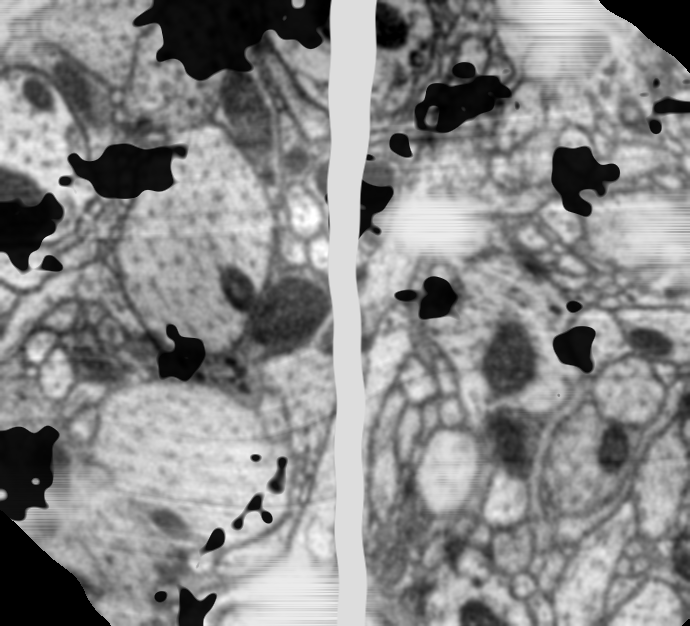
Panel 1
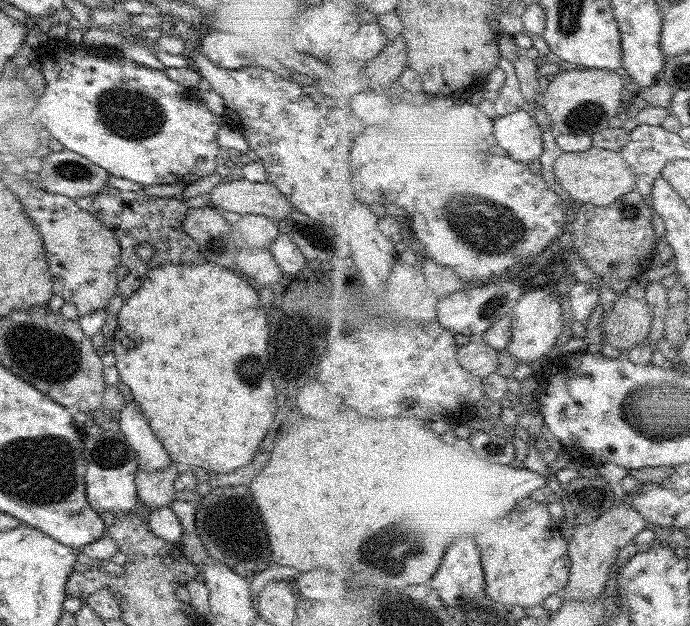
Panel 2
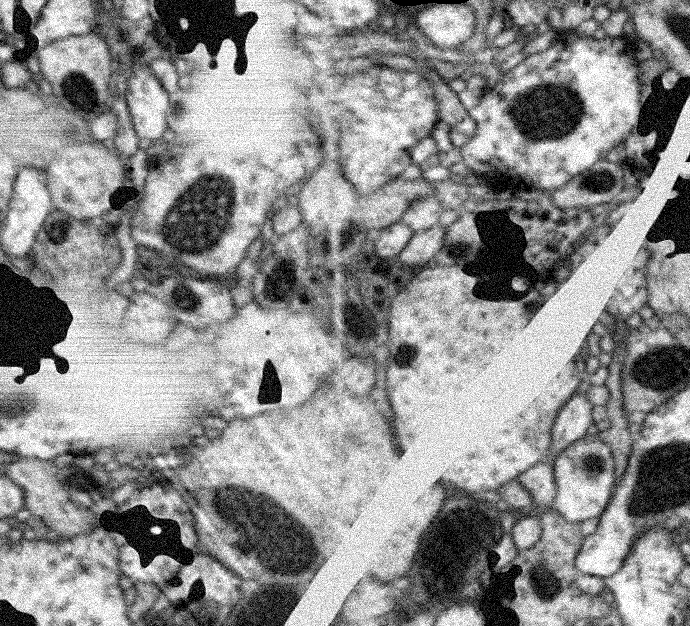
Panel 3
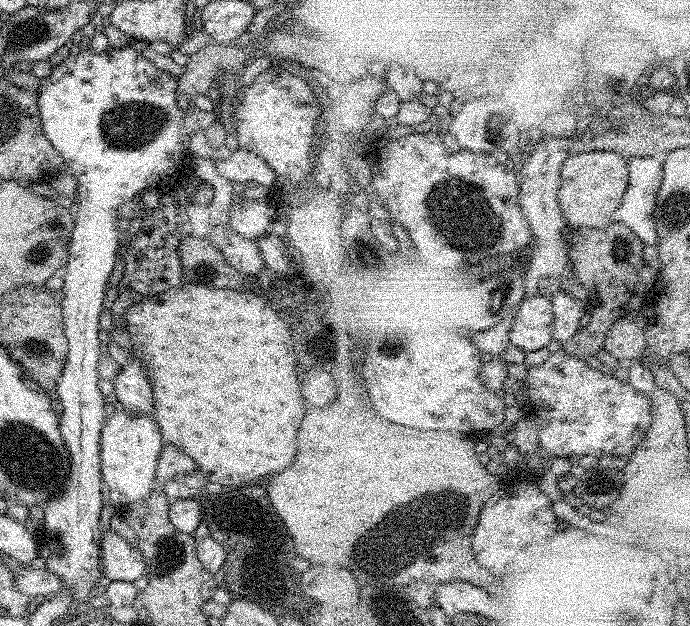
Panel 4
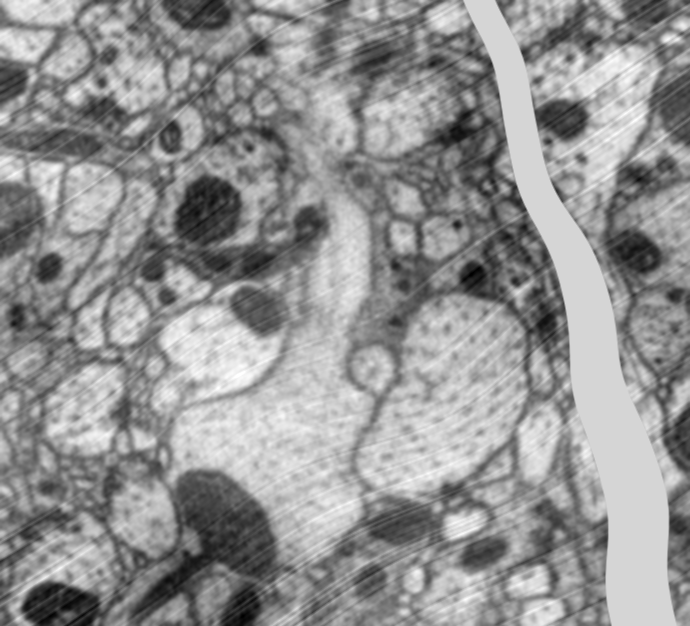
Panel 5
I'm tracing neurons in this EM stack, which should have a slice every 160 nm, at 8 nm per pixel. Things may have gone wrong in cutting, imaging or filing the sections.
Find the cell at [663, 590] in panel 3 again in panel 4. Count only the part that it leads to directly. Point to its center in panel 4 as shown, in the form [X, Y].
[114, 119]

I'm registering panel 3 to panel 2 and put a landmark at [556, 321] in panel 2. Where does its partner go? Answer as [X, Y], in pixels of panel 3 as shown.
[133, 327]

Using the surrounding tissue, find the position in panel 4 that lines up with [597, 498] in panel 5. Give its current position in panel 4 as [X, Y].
[79, 494]

